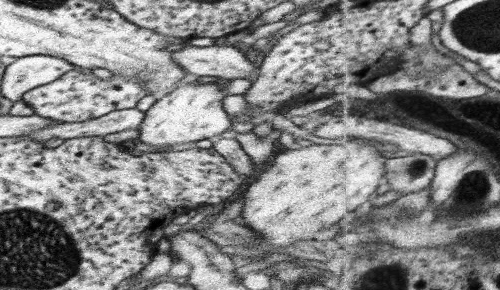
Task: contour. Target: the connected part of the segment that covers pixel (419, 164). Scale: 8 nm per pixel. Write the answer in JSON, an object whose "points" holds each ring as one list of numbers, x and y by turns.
{"points":[[411,154,407,157,397,157,388,160,388,174,384,181,391,183,392,189,402,194,414,193,431,186,436,174,438,160,431,155]]}

